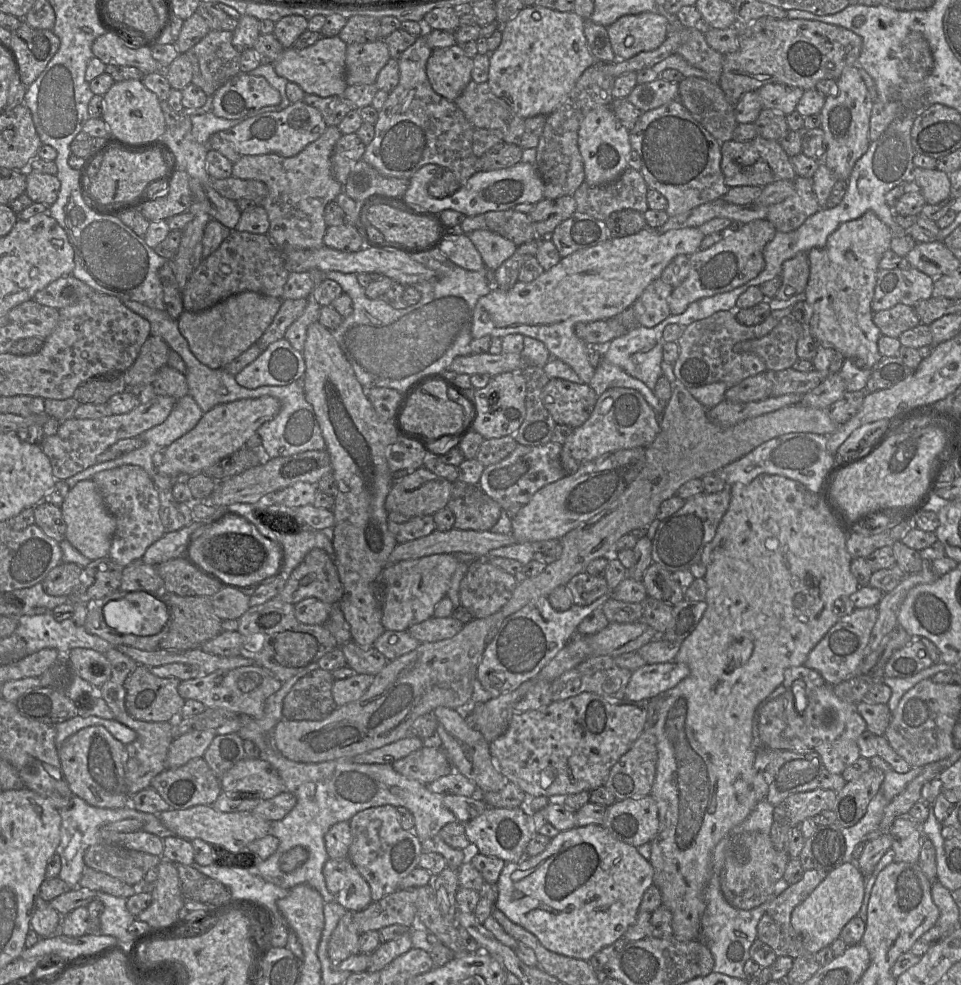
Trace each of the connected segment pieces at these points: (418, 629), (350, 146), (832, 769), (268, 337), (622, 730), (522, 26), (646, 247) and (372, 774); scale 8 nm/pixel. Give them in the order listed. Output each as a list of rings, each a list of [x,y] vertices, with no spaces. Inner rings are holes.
[[[452,616],[446,618],[431,617],[407,630],[420,643],[437,642],[458,634],[464,624]]]
[[[356,133],[342,135],[337,141],[330,161],[335,179],[343,186],[355,164],[363,158],[365,145]]]
[[[827,683],[818,687],[800,687],[796,693],[805,695],[804,710],[796,707],[795,697],[789,689],[764,706],[759,705],[753,720],[755,747],[799,754],[817,753],[830,773],[842,774],[860,757],[857,740],[867,730],[867,725],[857,711],[856,704],[841,700],[832,687]]]
[[[306,298],[282,300],[278,313],[256,342],[262,350],[265,350],[273,342],[284,338],[286,330],[302,315],[307,303],[308,299]]]
[[[583,692],[538,710],[515,712],[507,730],[489,748],[499,771],[529,798],[561,799],[604,786],[611,768],[647,726],[647,701]]]
[[[538,5],[525,6],[502,25],[501,43],[489,54],[487,84],[491,91],[523,119],[552,114],[570,94],[583,72],[596,62],[587,45],[584,24],[585,19],[573,11],[559,12]]]
[[[646,227],[633,235],[610,238],[578,250],[561,258],[558,264],[529,283],[517,282],[509,290],[492,287],[492,291],[479,298],[476,303],[472,317],[471,337],[472,339],[483,336],[502,338],[509,334],[522,334],[539,340],[546,346],[552,358],[566,363],[585,384],[588,384],[596,369],[588,360],[590,345],[577,337],[574,332],[575,325],[580,322],[607,320],[631,307],[647,286],[661,277],[663,270],[676,256],[692,255],[697,252],[704,238],[705,235],[696,227],[666,232]]]
[[[317,663],[312,664],[283,682],[281,688],[266,700],[263,718],[255,719],[246,714],[240,714],[241,728],[237,734],[243,740],[251,740],[257,745],[259,752],[260,750],[262,752],[260,758],[268,761],[276,769],[285,791],[294,794],[297,802],[284,818],[270,822],[270,834],[279,839],[279,846],[275,853],[266,860],[255,860],[253,854],[245,853],[244,858],[247,857],[250,862],[238,864],[242,868],[254,869],[266,881],[287,890],[300,884],[308,884],[315,888],[327,903],[336,901],[336,896],[328,891],[323,875],[323,867],[329,859],[325,846],[325,834],[334,824],[341,821],[349,822],[358,812],[373,807],[382,805],[404,807],[413,814],[414,832],[420,841],[424,841],[439,835],[439,831],[446,824],[458,821],[457,817],[445,807],[443,794],[434,793],[426,784],[396,772],[391,764],[355,763],[351,760],[302,763],[292,761],[279,752],[273,739],[273,729],[283,719],[284,698],[301,677],[317,668],[319,668]],[[295,846],[306,848],[309,857],[294,871],[283,872],[280,869],[280,857]]]

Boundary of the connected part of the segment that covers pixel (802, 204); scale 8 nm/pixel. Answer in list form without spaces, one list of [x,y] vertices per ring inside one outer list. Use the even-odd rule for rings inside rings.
[[[796,177],[794,185],[795,191],[791,196],[768,207],[766,220],[774,225],[776,231],[794,231],[820,209],[812,179]]]

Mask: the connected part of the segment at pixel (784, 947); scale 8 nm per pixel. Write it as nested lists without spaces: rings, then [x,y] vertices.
[[[805,870],[802,879],[782,892],[774,895],[769,900],[769,906],[757,925],[757,937],[760,941],[770,946],[778,957],[791,957],[793,959],[815,955],[809,953],[803,946],[801,936],[795,931],[791,924],[793,910],[805,901],[816,887],[826,878],[828,872],[821,870]]]

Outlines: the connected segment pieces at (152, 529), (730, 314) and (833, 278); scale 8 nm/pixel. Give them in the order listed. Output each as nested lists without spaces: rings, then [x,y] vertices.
[[[128,464],[100,471],[92,480],[97,485],[106,508],[116,520],[108,557],[123,567],[141,560],[147,548],[166,533],[159,513],[159,494],[152,479],[140,466]]]
[[[793,307],[772,310],[761,324],[745,326],[738,322],[733,311],[719,311],[708,318],[695,321],[684,328],[677,340],[679,356],[673,364],[676,378],[686,388],[700,387],[715,382],[723,382],[728,388],[744,379],[768,371],[765,362],[754,354],[737,353],[734,346],[743,341],[760,339],[769,334],[780,321],[791,316]]]
[[[868,211],[857,219],[842,223],[828,237],[823,248],[813,248],[807,253],[810,274],[803,295],[811,308],[809,331],[819,345],[838,351],[845,359],[852,359],[861,368],[873,369],[883,358],[878,349],[878,340],[882,334],[873,322],[871,305],[879,261],[889,250],[892,238],[889,227],[875,213]]]

